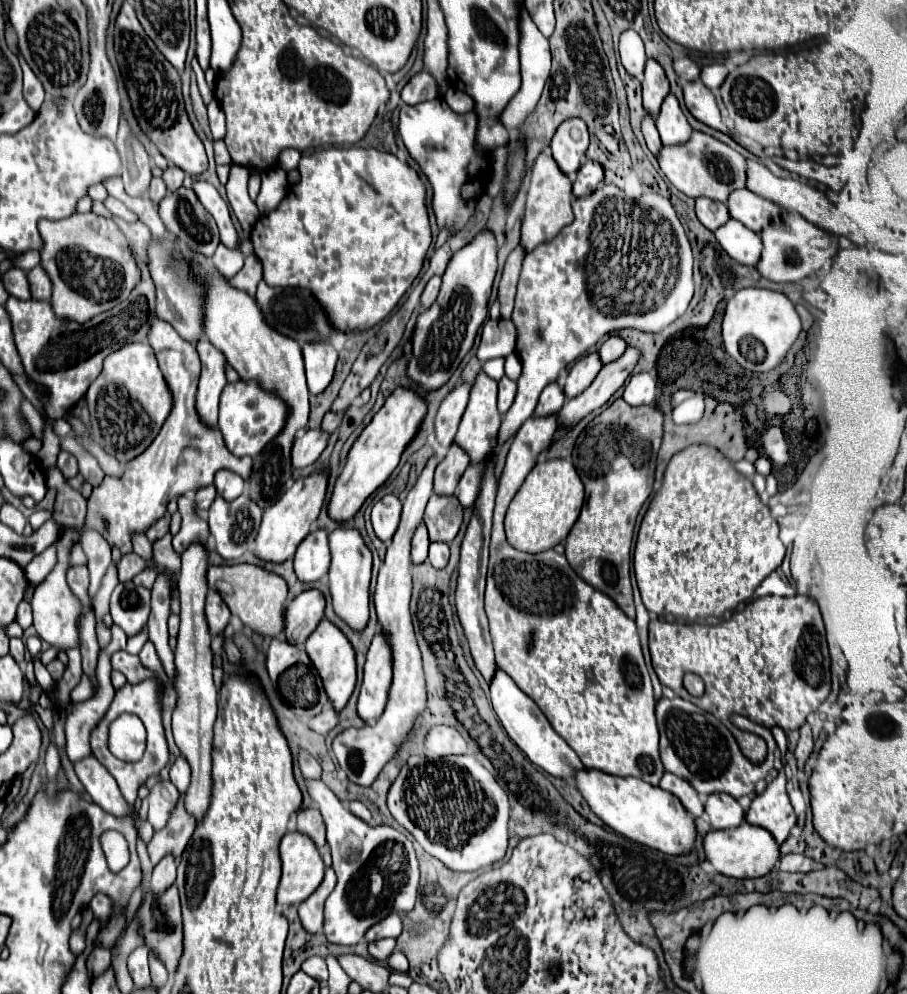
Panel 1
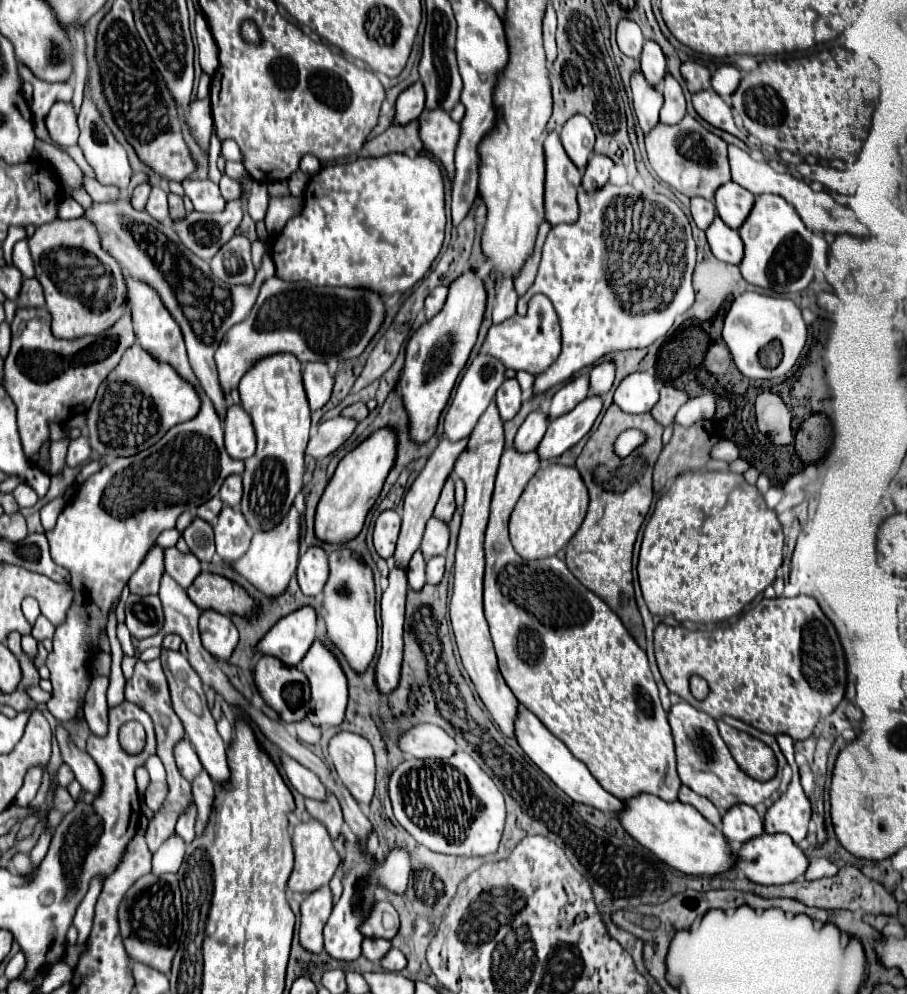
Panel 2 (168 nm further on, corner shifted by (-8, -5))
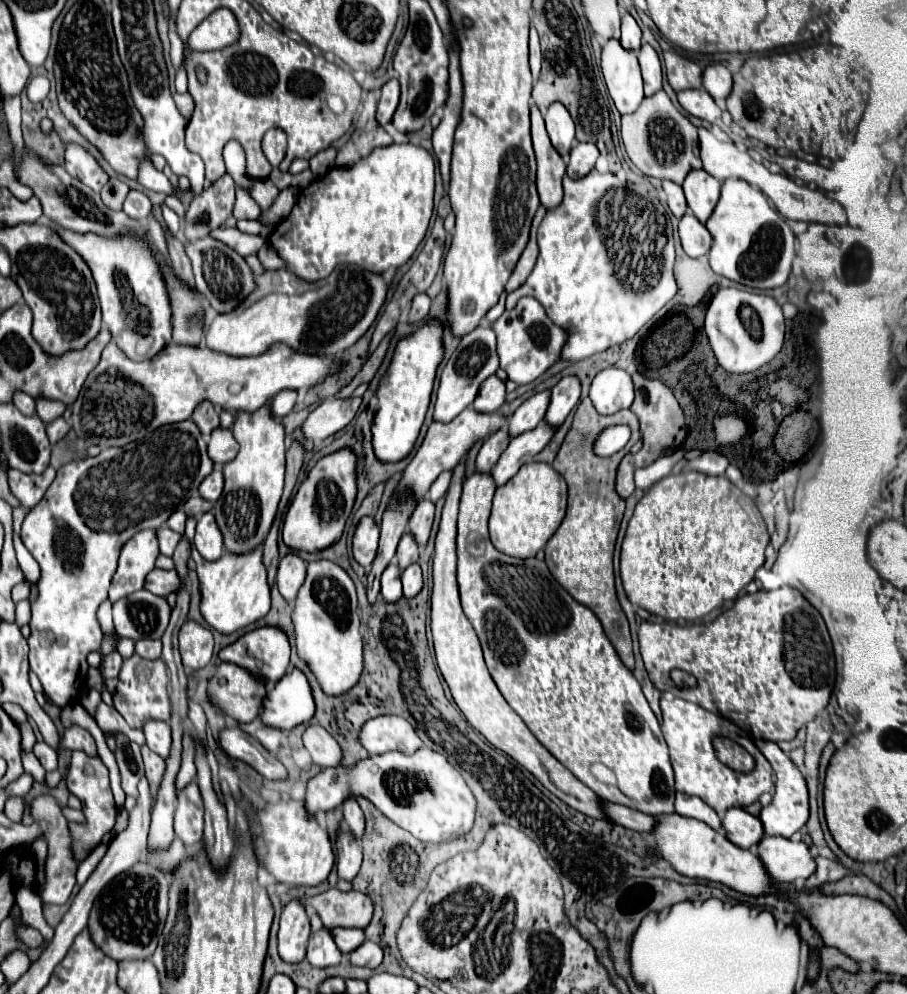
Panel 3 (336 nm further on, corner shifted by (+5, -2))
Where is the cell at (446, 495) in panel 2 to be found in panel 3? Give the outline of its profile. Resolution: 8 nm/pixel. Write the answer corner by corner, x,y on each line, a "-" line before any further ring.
423,498
423,500
419,500
417,508
413,510
413,514
409,518
409,532
413,534
413,538
417,538
417,546
421,546
419,542
429,540
429,532
431,532
431,524
433,524
433,512
435,512
433,502

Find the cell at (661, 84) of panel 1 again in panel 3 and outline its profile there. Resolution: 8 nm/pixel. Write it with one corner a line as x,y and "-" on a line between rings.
631,14
621,16
621,44
633,50
639,50
641,46
641,28

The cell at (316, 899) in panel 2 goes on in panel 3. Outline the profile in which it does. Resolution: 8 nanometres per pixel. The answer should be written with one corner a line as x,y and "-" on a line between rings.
291,900
281,912
277,932
277,948
283,962
297,964
305,960
309,934
311,934
309,918
305,908
301,906
301,900

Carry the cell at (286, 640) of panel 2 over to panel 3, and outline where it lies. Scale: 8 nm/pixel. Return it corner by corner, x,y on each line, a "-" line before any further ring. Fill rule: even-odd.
259,628
241,636
235,644
223,648
217,656
223,662
233,662
263,678
267,684
279,682
289,668
289,640
279,628
-
283,672
283,676
281,676

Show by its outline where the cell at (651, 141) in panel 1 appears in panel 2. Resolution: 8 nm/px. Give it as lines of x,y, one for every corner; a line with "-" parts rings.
642,73
632,75
632,93
634,93
634,109
638,123
644,133
658,125
658,111
662,107
662,91
654,89
646,83

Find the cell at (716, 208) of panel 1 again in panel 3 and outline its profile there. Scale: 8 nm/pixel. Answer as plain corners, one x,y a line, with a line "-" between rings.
663,180
661,186
663,186
665,194
667,194
667,206
669,206
669,210
671,210
677,218
681,218
681,216
687,212
687,202
685,202
685,196
683,196
681,186
677,186
677,184
669,182
669,180

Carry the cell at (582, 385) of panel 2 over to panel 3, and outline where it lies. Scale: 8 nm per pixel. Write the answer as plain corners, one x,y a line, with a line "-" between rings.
549,390
547,392
539,392
535,396
531,396
529,400
525,400
517,410
515,414
511,416
509,420
509,426
507,426
507,434
509,438
515,438
527,430
533,430
537,428
537,424
543,420
545,416
545,408
549,404

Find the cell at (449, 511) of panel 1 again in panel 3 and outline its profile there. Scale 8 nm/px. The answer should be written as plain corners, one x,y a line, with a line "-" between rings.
403,534
401,542
397,546
395,558
397,558
397,566
401,570
405,570
409,564
415,564
419,560
419,546
415,544
415,540
413,540
411,534

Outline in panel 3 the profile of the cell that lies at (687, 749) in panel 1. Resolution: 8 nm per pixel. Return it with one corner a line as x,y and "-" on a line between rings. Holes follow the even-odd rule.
661,698
661,710
663,710
663,738
669,746
669,756
671,756
671,764
675,770
675,788
677,792
683,794
693,794
703,798
703,802
707,802
711,808
715,808
715,812
721,816
725,814
725,810
737,806
737,808
745,808
753,802
759,800
759,796
763,792
769,792
773,788
773,768
771,764
761,756
761,752
755,748
751,736
747,732
739,734
733,732
733,722
729,722
727,718
721,718
719,714
713,714
693,702
681,700
681,698
-
713,736
721,736
721,738
729,738
741,746
745,746
745,750
755,758
755,768
751,772
737,772
729,766
725,766
723,762
719,762
719,758
715,756
713,750

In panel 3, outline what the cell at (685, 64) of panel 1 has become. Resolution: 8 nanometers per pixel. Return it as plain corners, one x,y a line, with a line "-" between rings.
665,52
663,58
665,58
667,80
675,92
701,86
701,68
695,62
687,60
675,52

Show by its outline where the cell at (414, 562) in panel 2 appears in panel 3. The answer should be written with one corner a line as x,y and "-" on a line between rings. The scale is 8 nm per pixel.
395,560
381,574
381,598
389,604
401,598
401,570
397,570

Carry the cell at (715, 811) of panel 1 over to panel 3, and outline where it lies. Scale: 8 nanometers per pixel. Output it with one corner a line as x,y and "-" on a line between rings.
731,808
727,810
723,818
723,828
727,832
727,838
737,844
739,848
753,848
757,842
761,842
765,830
757,816
751,816
743,808

